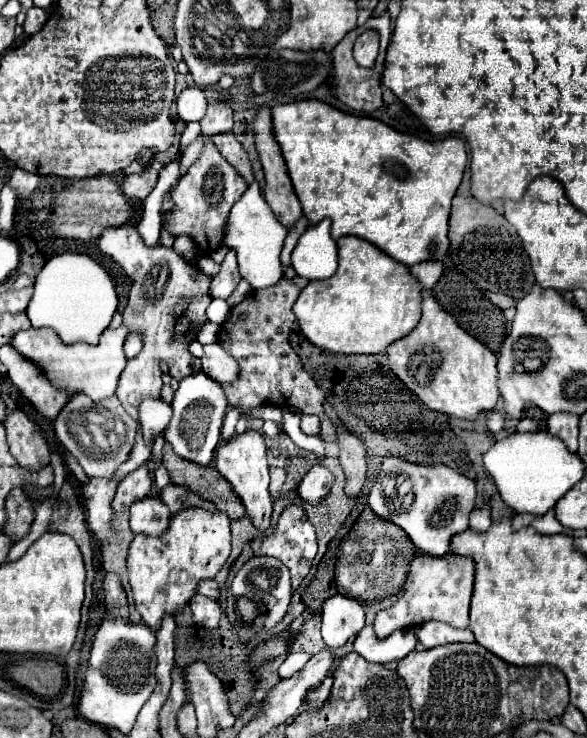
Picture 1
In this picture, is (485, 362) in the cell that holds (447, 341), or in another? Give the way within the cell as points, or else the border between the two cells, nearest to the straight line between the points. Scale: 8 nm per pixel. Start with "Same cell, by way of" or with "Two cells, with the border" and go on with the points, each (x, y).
Same cell, by way of (466, 349)

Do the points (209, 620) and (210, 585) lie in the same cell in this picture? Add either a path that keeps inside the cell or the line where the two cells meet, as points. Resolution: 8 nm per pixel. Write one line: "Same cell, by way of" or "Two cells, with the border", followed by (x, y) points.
Two cells, with the border (198, 593), (218, 601)

